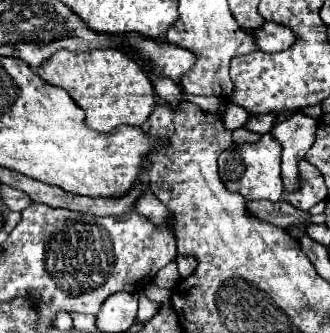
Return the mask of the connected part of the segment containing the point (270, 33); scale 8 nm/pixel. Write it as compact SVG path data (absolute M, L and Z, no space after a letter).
M264 23L262 29L252 31L260 51L268 51L268 53L276 53L276 51L284 51L290 45L294 45L296 35L292 33L292 29L280 25L280 23Z

